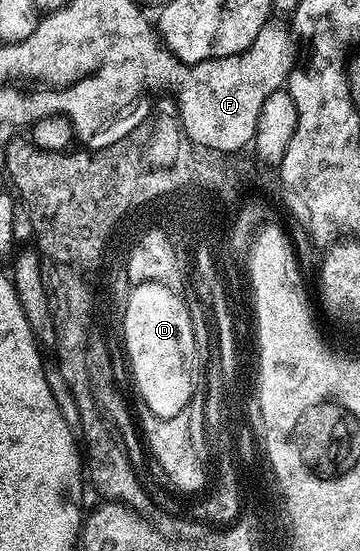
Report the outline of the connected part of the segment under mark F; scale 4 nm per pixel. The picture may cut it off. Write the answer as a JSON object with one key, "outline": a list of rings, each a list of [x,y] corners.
{"outline":[[[268,23],[257,33],[250,49],[243,53],[243,65],[210,64],[204,70],[206,81],[195,79],[195,75],[183,75],[183,85],[179,85],[179,91],[173,97],[178,114],[187,118],[185,126],[192,143],[233,155],[254,142],[261,106],[270,93],[284,88],[287,75],[294,67],[290,42],[292,40],[285,27]]]}

